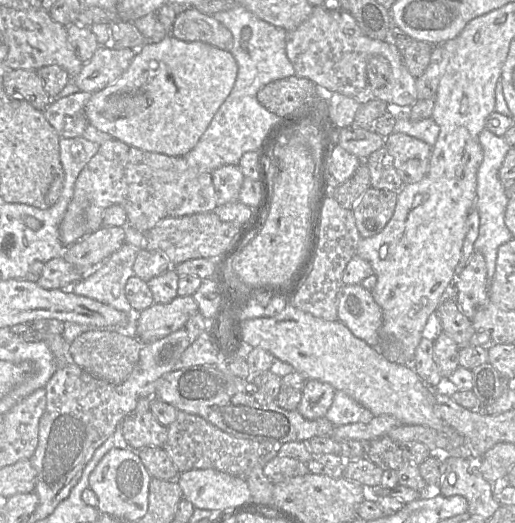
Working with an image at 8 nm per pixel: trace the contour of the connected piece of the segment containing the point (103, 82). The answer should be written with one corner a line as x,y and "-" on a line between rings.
99,46
91,60
83,63
80,73
71,81
82,92
95,93
116,82
128,69
136,50
109,49

